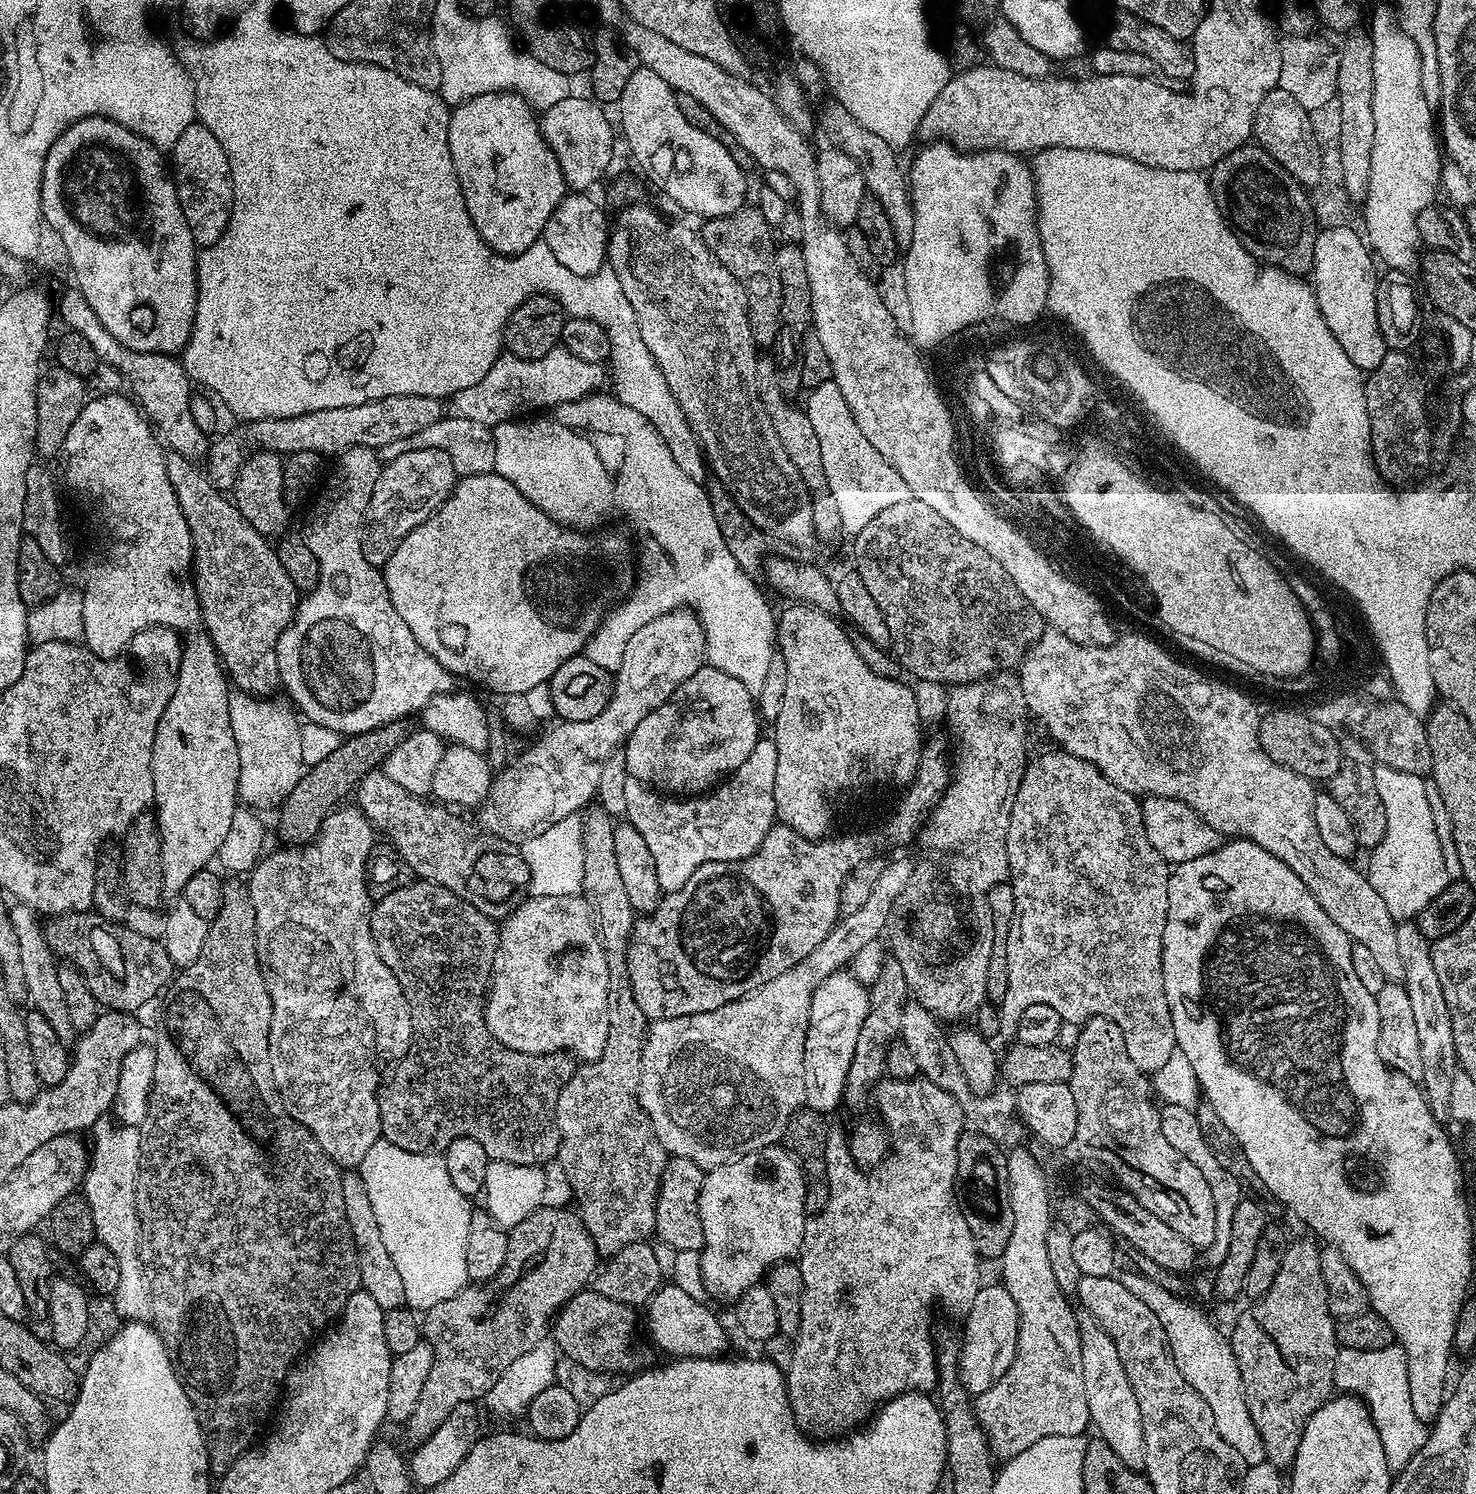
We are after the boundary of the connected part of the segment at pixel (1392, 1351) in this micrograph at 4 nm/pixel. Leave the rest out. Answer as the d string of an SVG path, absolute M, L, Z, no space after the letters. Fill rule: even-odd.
M1393 1342L1382 1350L1350 1350L1340 1348L1334 1358L1334 1385L1341 1393L1359 1396L1368 1406L1378 1438L1388 1459L1388 1471L1399 1474L1422 1450L1429 1429L1414 1410L1408 1381L1408 1359L1403 1347Z

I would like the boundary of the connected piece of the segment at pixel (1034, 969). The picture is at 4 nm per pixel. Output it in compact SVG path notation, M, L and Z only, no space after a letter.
M1063 750L1044 752L1033 759L1024 769L1024 777L1016 795L1016 801L1010 814L1010 826L1006 838L1006 854L1008 855L1008 875L1014 890L1014 914L1007 939L1007 965L1009 982L1006 996L998 1004L1000 1010L1000 1031L1006 1037L1015 1037L1016 1027L1022 1014L1030 1006L1054 1006L1058 1010L1061 1021L1081 1025L1091 1016L1110 1018L1110 1022L1118 1022L1126 1038L1126 1054L1130 1054L1130 1062L1138 1066L1146 1074L1155 1074L1170 1054L1178 1051L1174 1038L1174 1022L1170 1014L1170 1006L1166 1002L1164 989L1164 971L1162 970L1162 934L1166 930L1168 917L1168 878L1170 865L1168 861L1150 846L1150 838L1146 838L1146 826L1142 822L1141 801L1132 793L1122 790L1110 778L1106 778L1090 762L1078 758Z

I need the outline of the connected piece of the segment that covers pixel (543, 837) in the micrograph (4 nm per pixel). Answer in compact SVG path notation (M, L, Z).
M579 815L562 818L562 822L554 822L554 826L542 830L542 834L530 836L519 845L520 853L525 858L526 866L529 867L527 891L532 896L578 896L583 893L583 829Z

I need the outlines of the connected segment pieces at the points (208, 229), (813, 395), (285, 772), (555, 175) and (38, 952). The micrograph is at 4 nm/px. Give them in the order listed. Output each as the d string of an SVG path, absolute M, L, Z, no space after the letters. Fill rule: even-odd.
M193 122L182 130L182 138L170 150L170 175L176 181L178 202L190 226L190 234L200 248L209 248L226 230L232 213L232 175L226 150L218 146L218 138L206 126Z
M835 380L822 382L822 386L811 389L807 393L806 411L810 418L810 426L814 426L814 434L818 434L818 446L822 446L822 466L824 477L828 483L826 491L838 502L839 531L845 532L848 538L855 538L882 510L890 510L890 506L898 506L898 502L906 502L910 493L906 482L902 482L902 474L866 442L866 434L858 430L858 422L854 422L850 406L846 406L846 398L842 398L842 390L838 390Z
M236 690L229 695L228 701L230 730L234 730L240 763L239 803L253 810L279 809L290 790L298 786L302 775L300 763L304 760L304 736L300 733L301 721L287 703L275 704L272 698L257 698Z
M491 92L455 105L451 114L448 127L450 158L462 186L466 210L486 246L503 256L520 256L543 237L550 214L554 214L566 195L563 172L544 141L537 113L514 92Z
M19 902L13 903L8 909L10 926L14 926L14 935L18 938L18 955L22 962L22 982L27 999L32 999L31 1007L50 1026L54 1026L54 1034L62 1038L65 1042L72 1042L77 1039L77 1032L72 1029L70 1013L66 1011L66 1001L62 995L62 986L58 983L58 957L50 950L46 942L44 924L41 917L31 908Z

